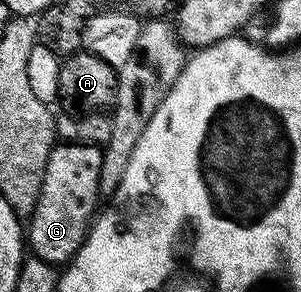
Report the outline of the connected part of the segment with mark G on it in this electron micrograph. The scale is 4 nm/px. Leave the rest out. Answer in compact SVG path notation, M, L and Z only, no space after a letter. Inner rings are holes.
M82 141L53 145L50 159L46 159L46 175L42 175L38 203L26 225L26 245L32 248L29 249L31 256L64 267L80 250L102 201L100 176L103 154L101 146Z

